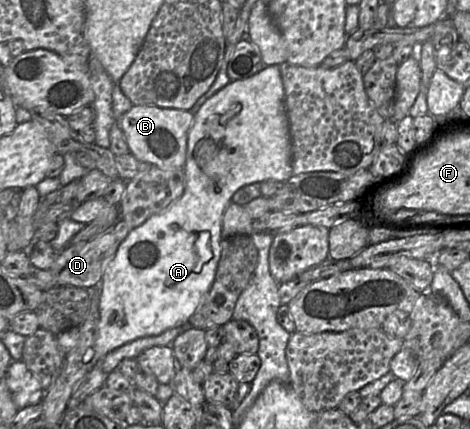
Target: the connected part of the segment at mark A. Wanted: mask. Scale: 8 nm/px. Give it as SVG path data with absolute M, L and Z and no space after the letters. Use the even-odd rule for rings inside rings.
M279 65L265 66L251 77L231 81L203 103L194 115L188 133L184 174L182 196L142 225L133 228L104 270L99 334L95 343L99 362L124 344L187 324L215 279L221 256L223 214L232 202L234 193L252 183L269 180L285 182L293 176L292 141Z

